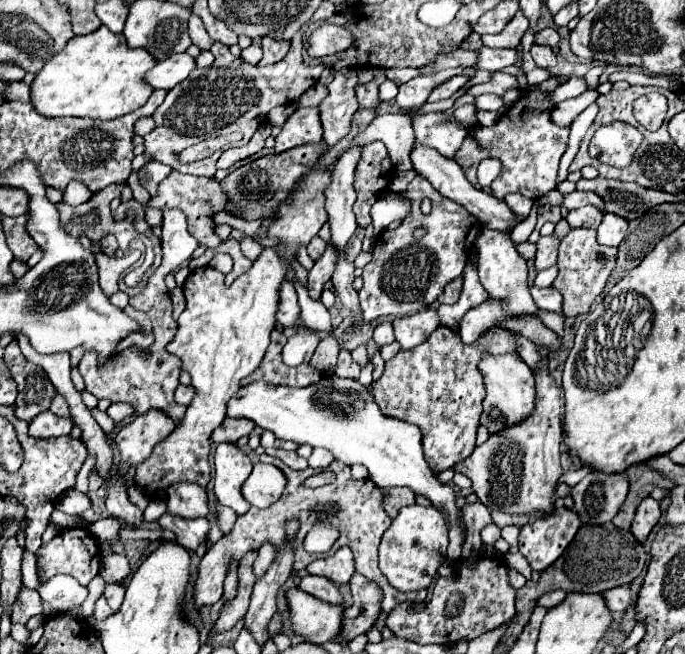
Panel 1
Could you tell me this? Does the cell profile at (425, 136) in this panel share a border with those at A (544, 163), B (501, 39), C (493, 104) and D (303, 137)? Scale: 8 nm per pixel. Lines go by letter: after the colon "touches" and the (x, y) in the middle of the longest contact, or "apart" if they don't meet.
A: touches (461, 145)
B: apart
C: apart
D: apart

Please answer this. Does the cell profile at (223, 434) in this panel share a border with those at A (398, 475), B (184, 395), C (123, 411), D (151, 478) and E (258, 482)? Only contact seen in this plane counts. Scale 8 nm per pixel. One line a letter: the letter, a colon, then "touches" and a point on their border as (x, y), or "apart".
A: touches (242, 417)
B: apart
C: apart
D: touches (215, 428)
E: apart

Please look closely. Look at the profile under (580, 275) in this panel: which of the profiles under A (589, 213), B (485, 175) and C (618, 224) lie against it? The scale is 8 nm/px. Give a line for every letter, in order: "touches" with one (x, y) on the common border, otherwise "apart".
A: touches (584, 227)
B: apart
C: touches (603, 244)

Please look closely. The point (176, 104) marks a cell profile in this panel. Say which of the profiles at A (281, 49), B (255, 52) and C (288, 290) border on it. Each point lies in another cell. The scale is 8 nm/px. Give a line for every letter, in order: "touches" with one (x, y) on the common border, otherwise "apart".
A: touches (279, 60)
B: touches (247, 62)
C: apart

